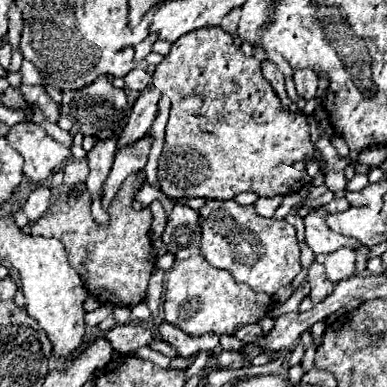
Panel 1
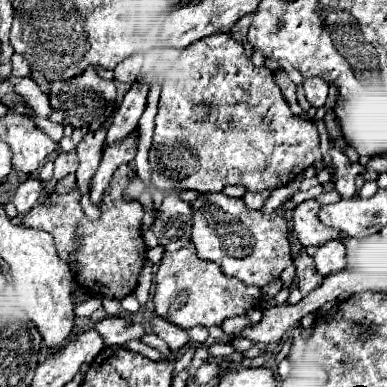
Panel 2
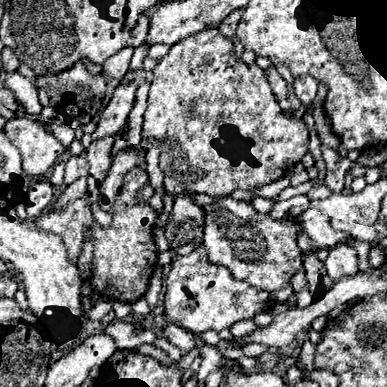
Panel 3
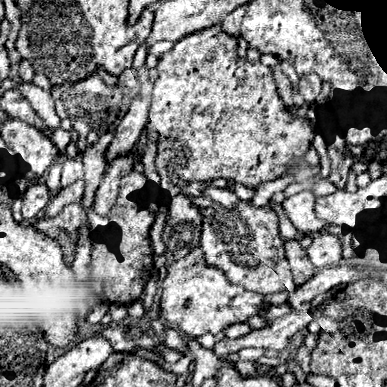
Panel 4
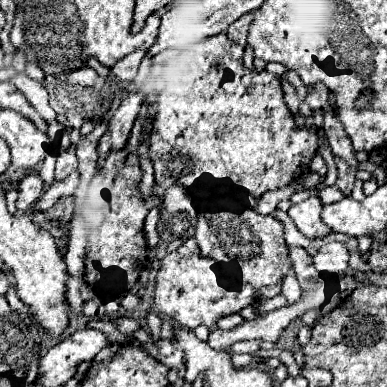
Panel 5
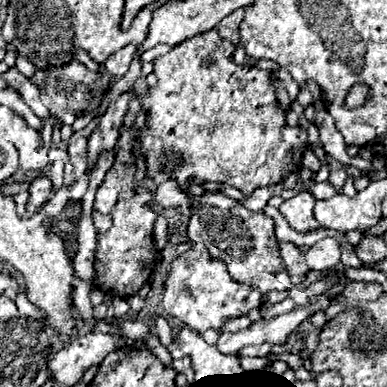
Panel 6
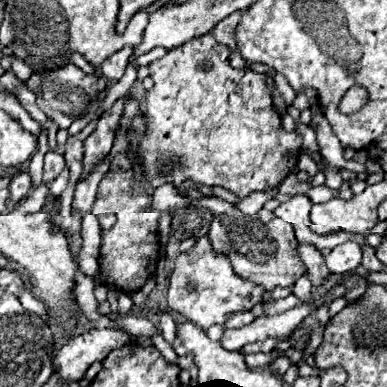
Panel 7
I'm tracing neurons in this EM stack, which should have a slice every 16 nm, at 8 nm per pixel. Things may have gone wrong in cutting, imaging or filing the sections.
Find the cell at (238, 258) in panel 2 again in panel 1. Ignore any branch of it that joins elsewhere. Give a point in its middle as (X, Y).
(262, 252)

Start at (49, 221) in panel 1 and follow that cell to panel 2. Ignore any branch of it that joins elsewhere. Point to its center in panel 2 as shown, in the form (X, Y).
(111, 253)

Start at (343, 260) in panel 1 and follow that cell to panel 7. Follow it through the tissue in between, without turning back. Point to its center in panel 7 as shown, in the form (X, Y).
(347, 257)

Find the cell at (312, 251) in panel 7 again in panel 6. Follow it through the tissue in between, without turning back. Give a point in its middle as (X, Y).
(296, 268)

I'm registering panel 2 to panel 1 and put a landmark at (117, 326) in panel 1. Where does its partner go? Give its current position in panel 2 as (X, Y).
(107, 319)

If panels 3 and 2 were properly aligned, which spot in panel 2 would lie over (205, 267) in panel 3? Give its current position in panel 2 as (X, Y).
(195, 263)

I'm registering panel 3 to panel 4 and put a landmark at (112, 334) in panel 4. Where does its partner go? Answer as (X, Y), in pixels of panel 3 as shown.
(116, 330)

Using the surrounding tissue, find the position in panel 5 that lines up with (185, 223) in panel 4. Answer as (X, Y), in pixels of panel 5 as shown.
(179, 215)

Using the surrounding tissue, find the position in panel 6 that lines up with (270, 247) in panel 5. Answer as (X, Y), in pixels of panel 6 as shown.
(261, 243)

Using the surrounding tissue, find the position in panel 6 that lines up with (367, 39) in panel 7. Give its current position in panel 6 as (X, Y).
(370, 35)

